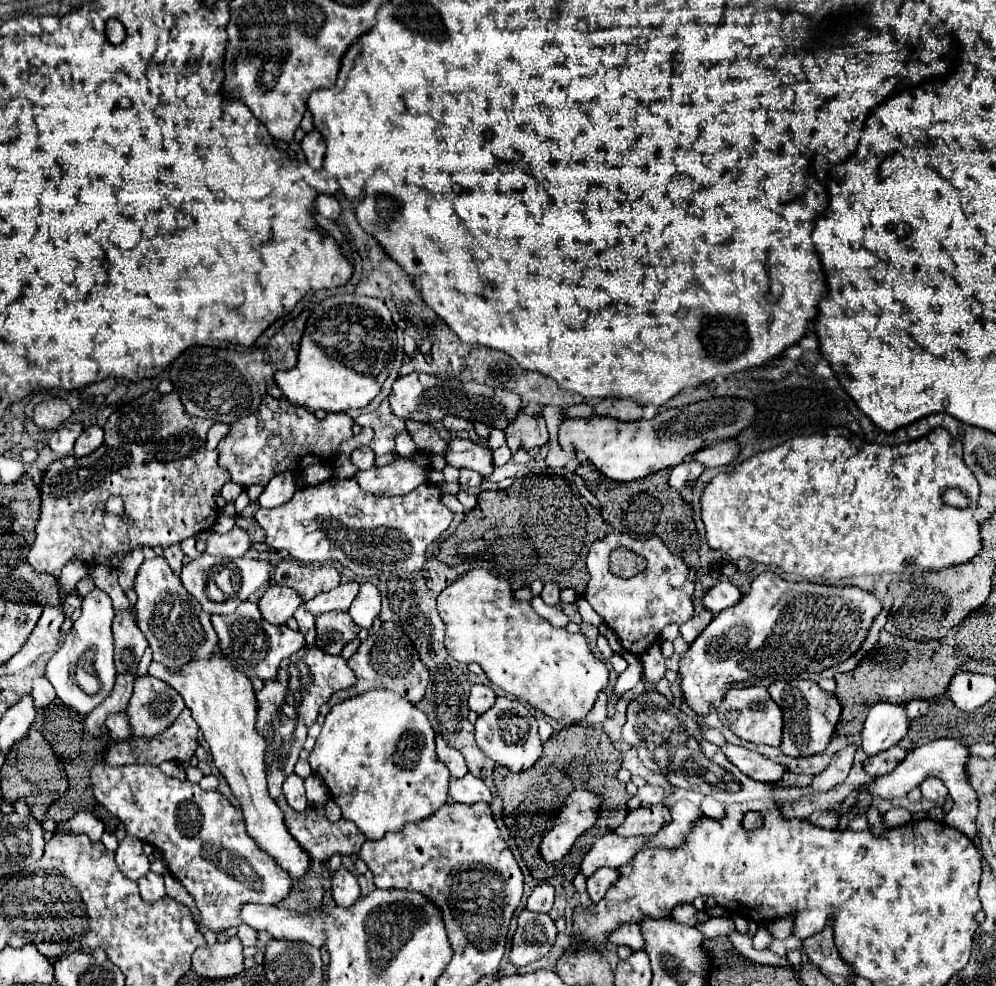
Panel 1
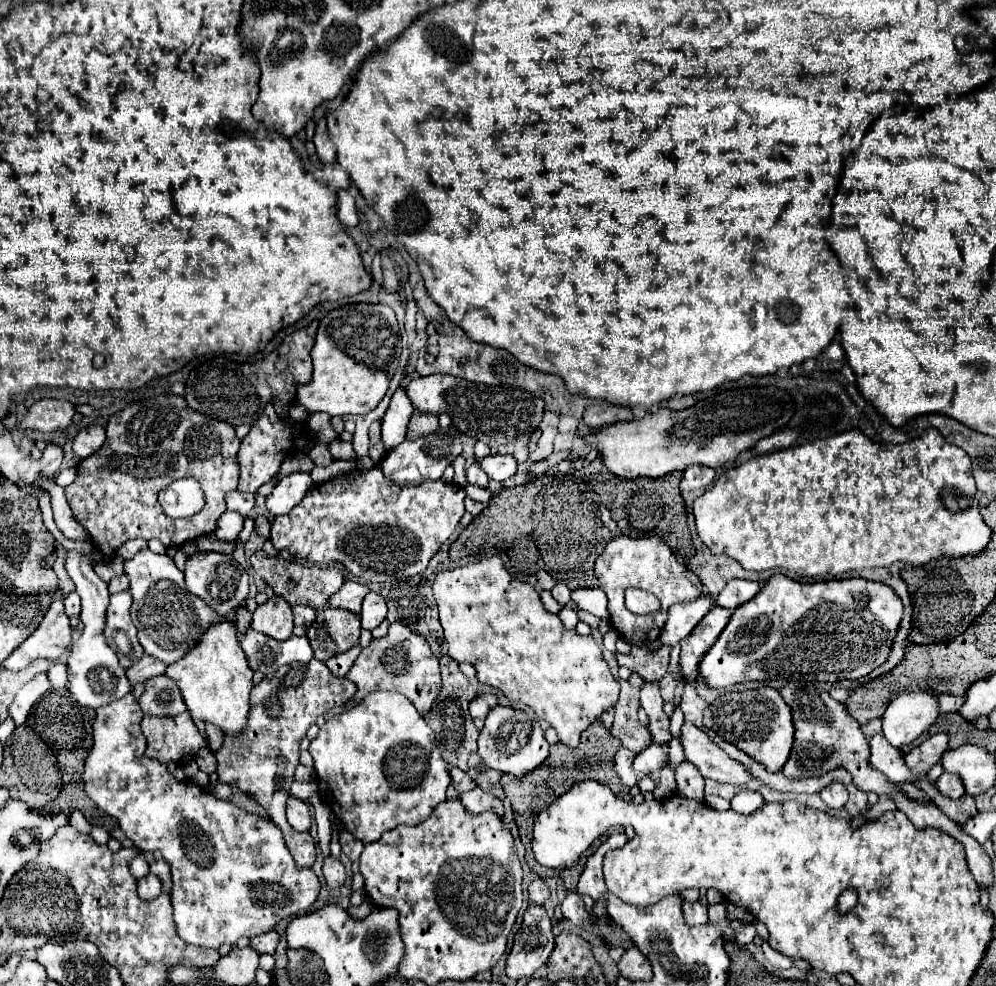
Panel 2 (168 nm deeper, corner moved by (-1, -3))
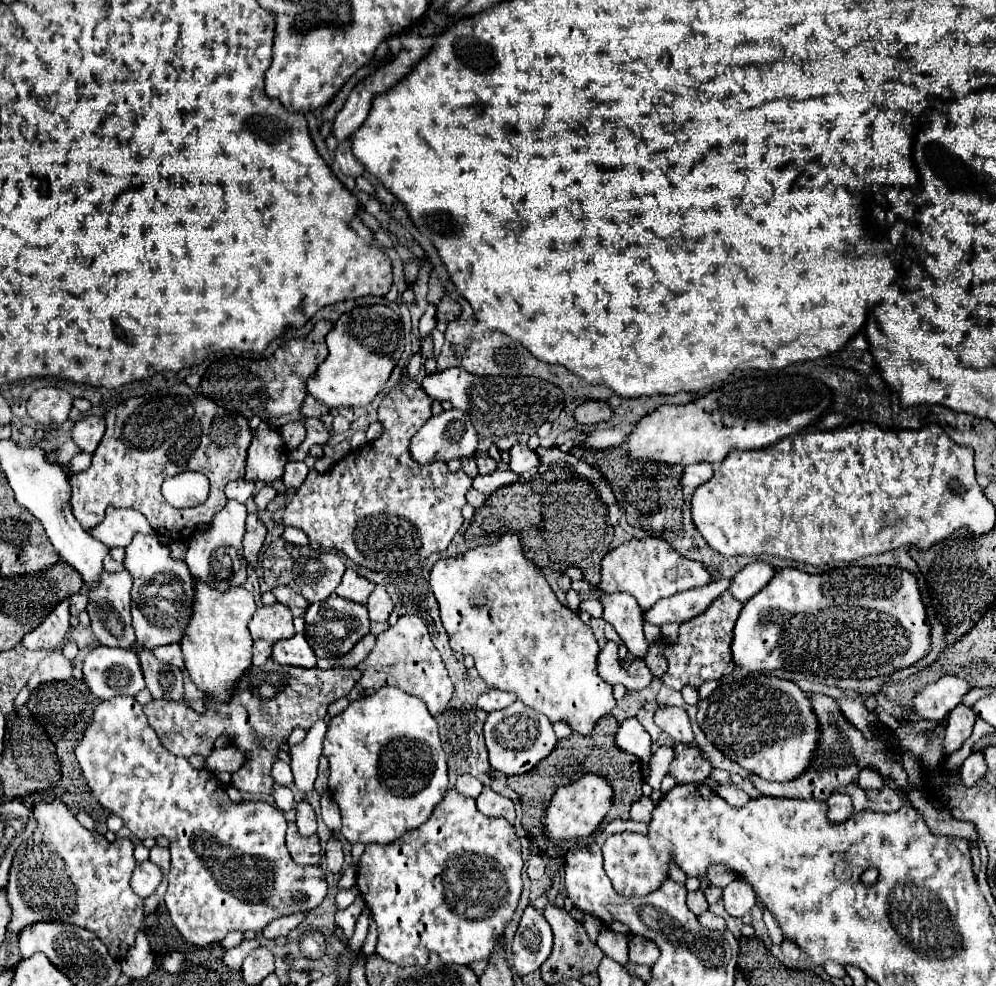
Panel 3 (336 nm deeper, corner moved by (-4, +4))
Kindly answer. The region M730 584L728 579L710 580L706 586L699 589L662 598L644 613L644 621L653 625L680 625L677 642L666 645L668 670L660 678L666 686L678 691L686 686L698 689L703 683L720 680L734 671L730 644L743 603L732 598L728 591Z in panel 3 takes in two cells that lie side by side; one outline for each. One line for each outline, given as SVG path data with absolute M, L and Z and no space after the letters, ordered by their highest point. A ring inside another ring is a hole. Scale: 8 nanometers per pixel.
M728 579L710 580L706 586L699 589L662 598L644 613L644 621L659 627L668 623L683 625L703 614L716 598L728 591L730 584Z
M726 591L720 598L716 598L703 614L680 625L677 642L666 645L668 670L660 680L666 686L680 691L686 686L698 689L709 680L720 680L731 674L735 667L732 665L730 644L741 609L743 603L732 598L729 591Z

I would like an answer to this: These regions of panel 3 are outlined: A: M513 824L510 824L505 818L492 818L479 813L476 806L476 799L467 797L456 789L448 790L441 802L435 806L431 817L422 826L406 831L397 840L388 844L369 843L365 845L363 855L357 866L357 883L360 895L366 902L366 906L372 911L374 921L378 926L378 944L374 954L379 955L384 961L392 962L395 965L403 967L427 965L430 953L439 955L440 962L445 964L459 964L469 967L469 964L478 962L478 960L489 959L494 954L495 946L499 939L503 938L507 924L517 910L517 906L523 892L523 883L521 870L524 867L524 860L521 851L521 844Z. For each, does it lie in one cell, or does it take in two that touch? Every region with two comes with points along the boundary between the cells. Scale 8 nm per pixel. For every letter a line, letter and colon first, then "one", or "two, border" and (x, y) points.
A: one

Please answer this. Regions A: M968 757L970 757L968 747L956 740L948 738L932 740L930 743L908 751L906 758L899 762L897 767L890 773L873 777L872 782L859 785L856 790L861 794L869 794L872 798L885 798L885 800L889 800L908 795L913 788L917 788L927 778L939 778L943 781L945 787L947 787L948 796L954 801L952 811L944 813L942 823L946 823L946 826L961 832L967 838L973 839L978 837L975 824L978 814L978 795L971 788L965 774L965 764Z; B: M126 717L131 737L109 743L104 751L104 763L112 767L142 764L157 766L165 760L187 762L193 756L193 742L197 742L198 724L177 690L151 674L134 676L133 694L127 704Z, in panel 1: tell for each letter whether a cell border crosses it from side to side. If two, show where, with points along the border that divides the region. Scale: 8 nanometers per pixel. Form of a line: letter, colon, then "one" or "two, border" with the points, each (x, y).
A: one
B: two, border (185, 706), (170, 725), (154, 736), (150, 738), (131, 737)

